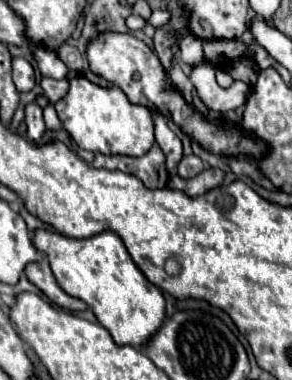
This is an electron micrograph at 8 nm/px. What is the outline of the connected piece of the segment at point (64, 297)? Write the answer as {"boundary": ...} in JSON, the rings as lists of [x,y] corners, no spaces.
{"boundary":[[[48,260],[32,262],[32,264],[26,266],[24,272],[26,272],[28,280],[30,280],[34,286],[38,286],[38,288],[50,298],[50,302],[54,302],[56,306],[60,306],[60,308],[64,308],[64,310],[86,310],[86,308],[88,308],[82,300],[78,300],[78,298],[74,298],[74,296],[68,296],[68,294],[58,286],[58,282],[56,282],[56,278],[54,278],[54,274],[52,274],[52,270],[50,270],[50,266],[48,266]]]}

